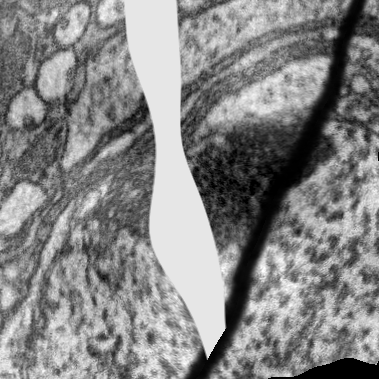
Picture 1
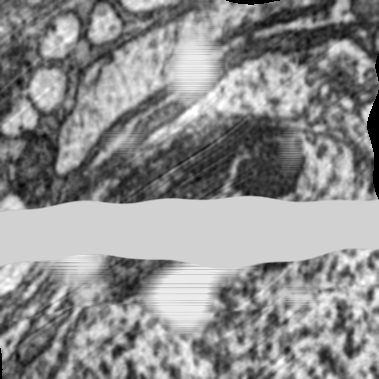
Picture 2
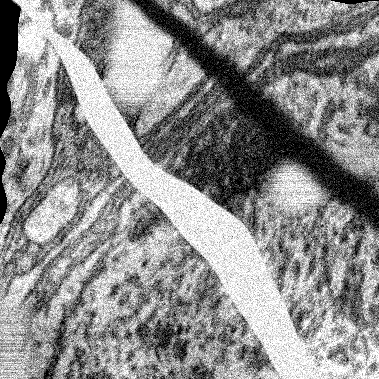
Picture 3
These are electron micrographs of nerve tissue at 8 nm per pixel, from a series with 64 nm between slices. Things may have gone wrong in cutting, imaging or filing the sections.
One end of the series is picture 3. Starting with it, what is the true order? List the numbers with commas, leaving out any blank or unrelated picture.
3, 2, 1

